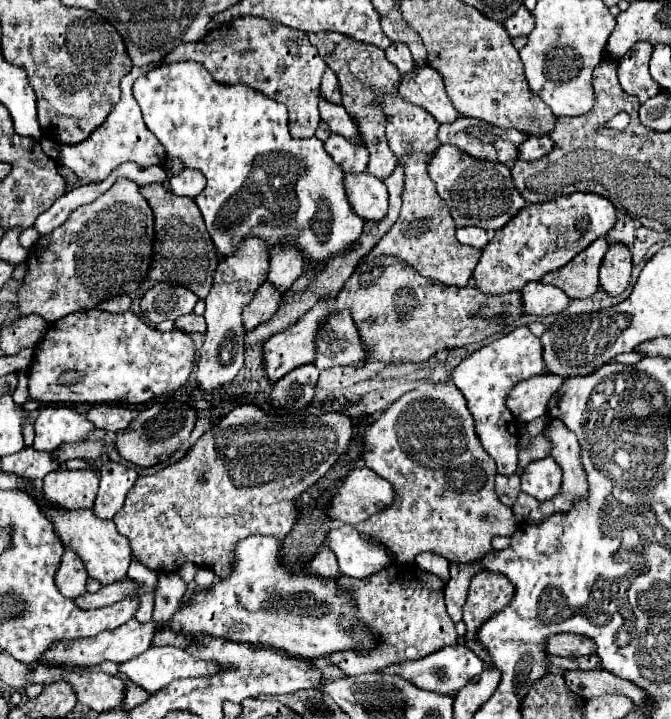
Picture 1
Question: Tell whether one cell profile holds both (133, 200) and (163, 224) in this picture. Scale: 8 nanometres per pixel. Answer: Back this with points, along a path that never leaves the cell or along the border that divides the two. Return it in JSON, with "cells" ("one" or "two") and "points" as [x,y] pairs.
{"cells":"two","points":[[139,187],[140,194],[148,202],[154,215],[155,238],[150,256],[150,269],[146,276],[147,279]]}

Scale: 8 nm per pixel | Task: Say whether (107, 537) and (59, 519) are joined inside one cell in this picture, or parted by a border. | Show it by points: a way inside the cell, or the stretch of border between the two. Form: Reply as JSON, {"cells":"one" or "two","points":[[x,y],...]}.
{"cells":"one","points":[[82,531]]}

